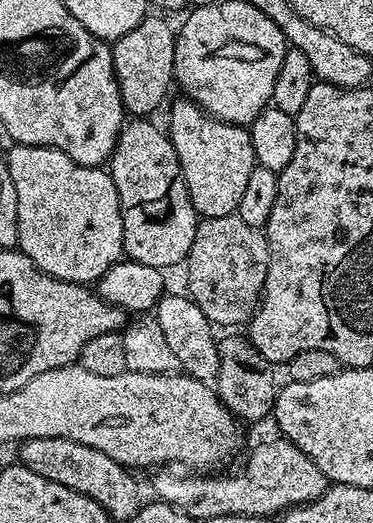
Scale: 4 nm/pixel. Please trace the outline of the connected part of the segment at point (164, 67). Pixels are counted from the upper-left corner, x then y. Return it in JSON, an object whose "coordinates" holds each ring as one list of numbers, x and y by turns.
{"coordinates":[[148,16,125,36,110,43,113,56,113,72,119,85,119,95,124,111,131,116,151,116,151,113,168,101,167,93,175,82,175,36,176,31,166,22,166,17]]}

